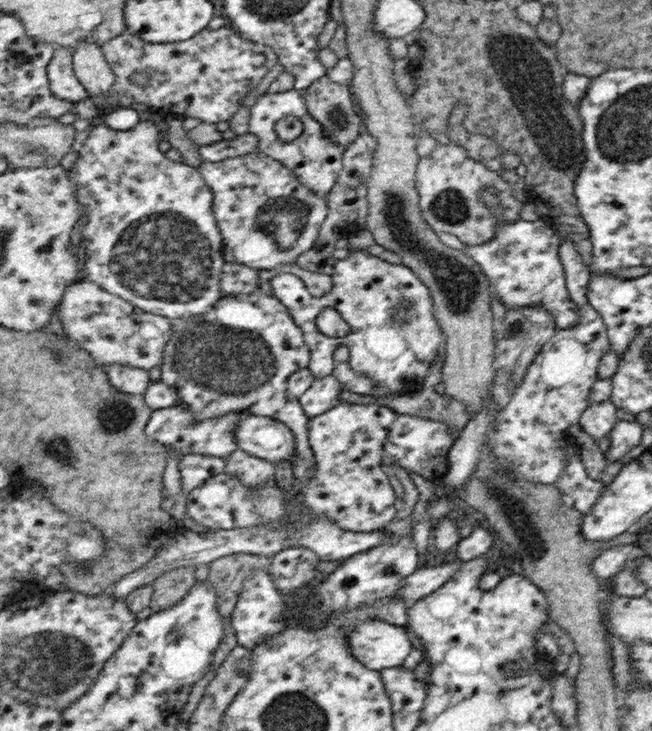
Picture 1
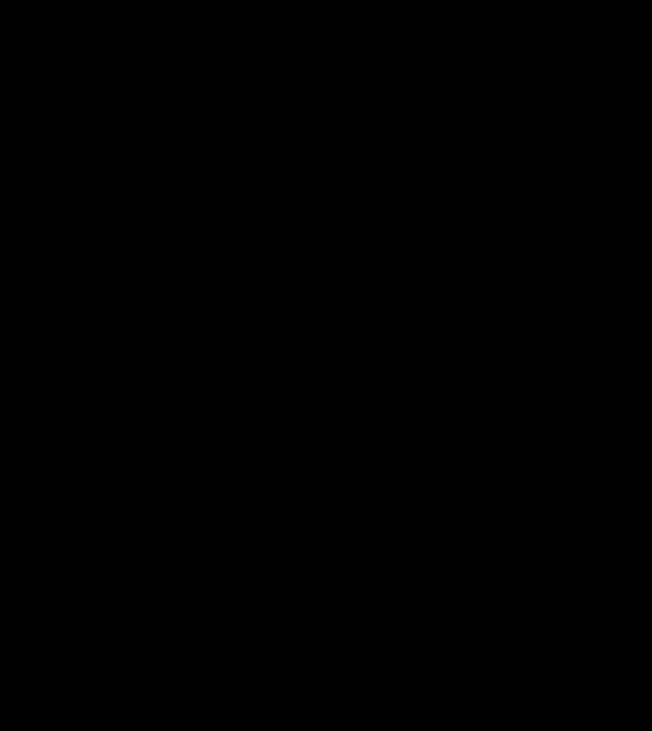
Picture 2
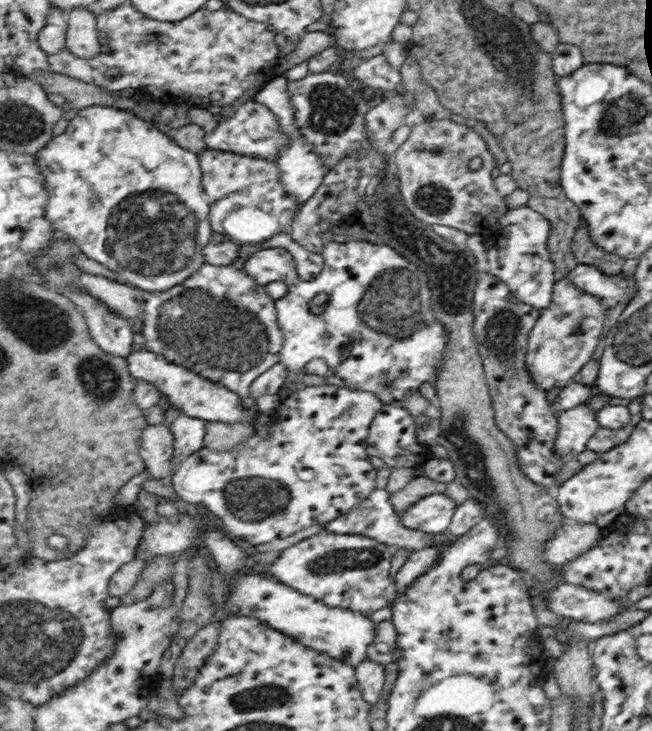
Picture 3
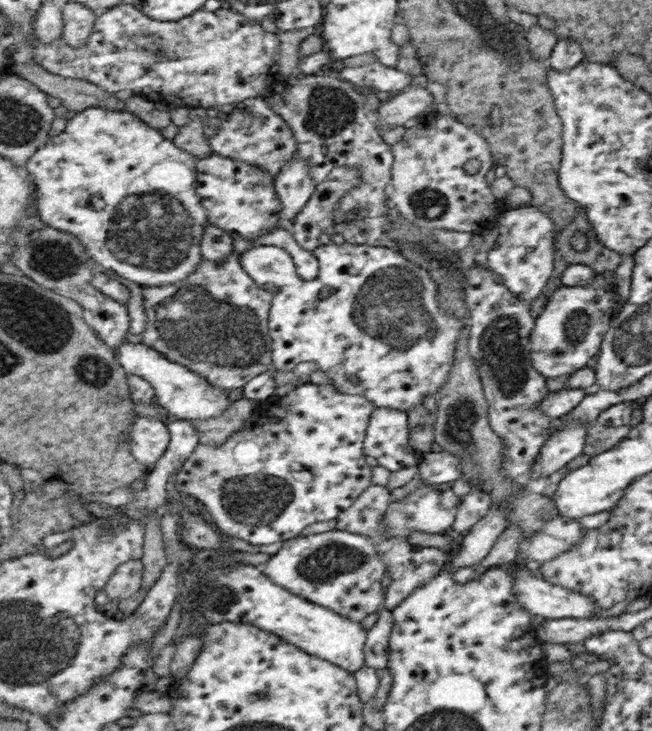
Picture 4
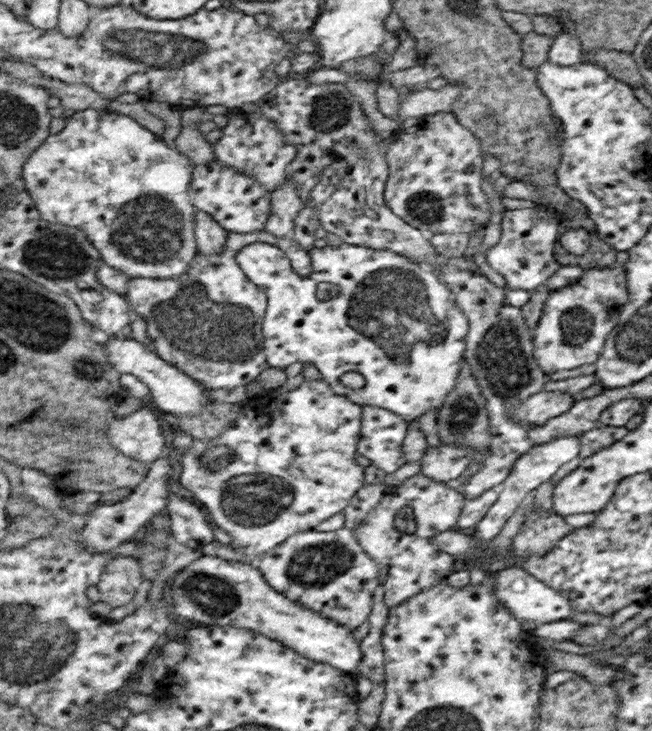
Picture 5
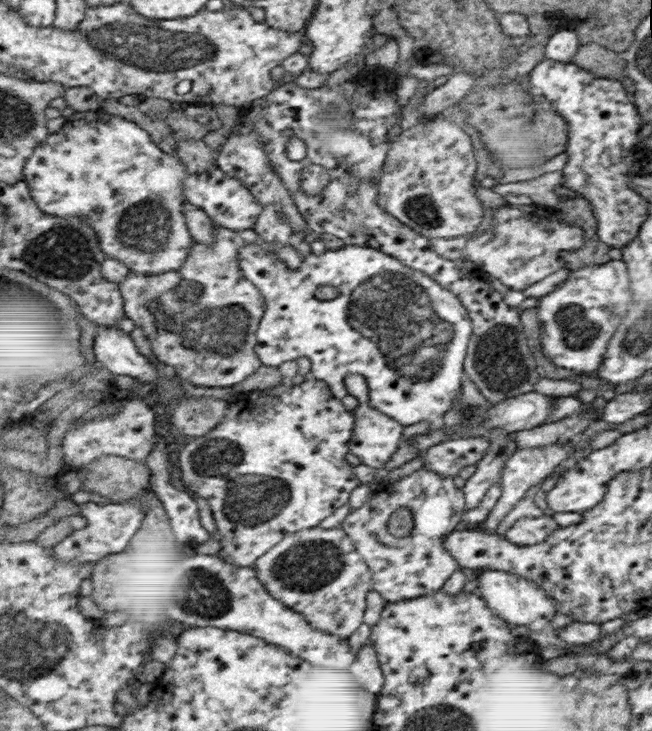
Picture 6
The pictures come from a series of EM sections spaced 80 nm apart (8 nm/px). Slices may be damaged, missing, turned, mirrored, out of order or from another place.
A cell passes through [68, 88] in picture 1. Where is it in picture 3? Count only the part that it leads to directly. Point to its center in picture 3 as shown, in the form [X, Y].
[54, 39]

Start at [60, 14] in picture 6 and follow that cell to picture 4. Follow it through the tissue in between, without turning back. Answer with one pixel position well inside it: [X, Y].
[79, 20]

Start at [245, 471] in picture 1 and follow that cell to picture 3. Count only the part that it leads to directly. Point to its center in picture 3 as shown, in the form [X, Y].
[220, 436]

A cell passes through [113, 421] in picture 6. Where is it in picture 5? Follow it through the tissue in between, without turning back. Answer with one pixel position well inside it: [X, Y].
[139, 435]

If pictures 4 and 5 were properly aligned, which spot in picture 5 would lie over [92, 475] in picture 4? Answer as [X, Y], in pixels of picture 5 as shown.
[92, 475]

